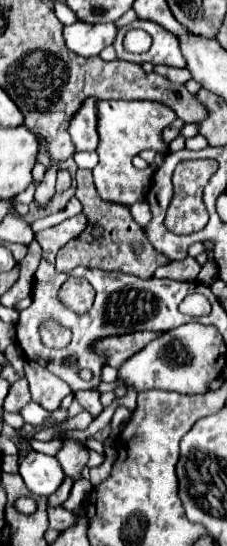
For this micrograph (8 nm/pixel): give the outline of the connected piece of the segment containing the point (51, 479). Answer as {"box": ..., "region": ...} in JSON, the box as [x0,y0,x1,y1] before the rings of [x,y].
{"box":[20,451,64,495],"region":[[[30,451],[20,463],[20,475],[34,495],[52,495],[64,481],[64,471],[56,457],[48,457],[38,451]]]}

